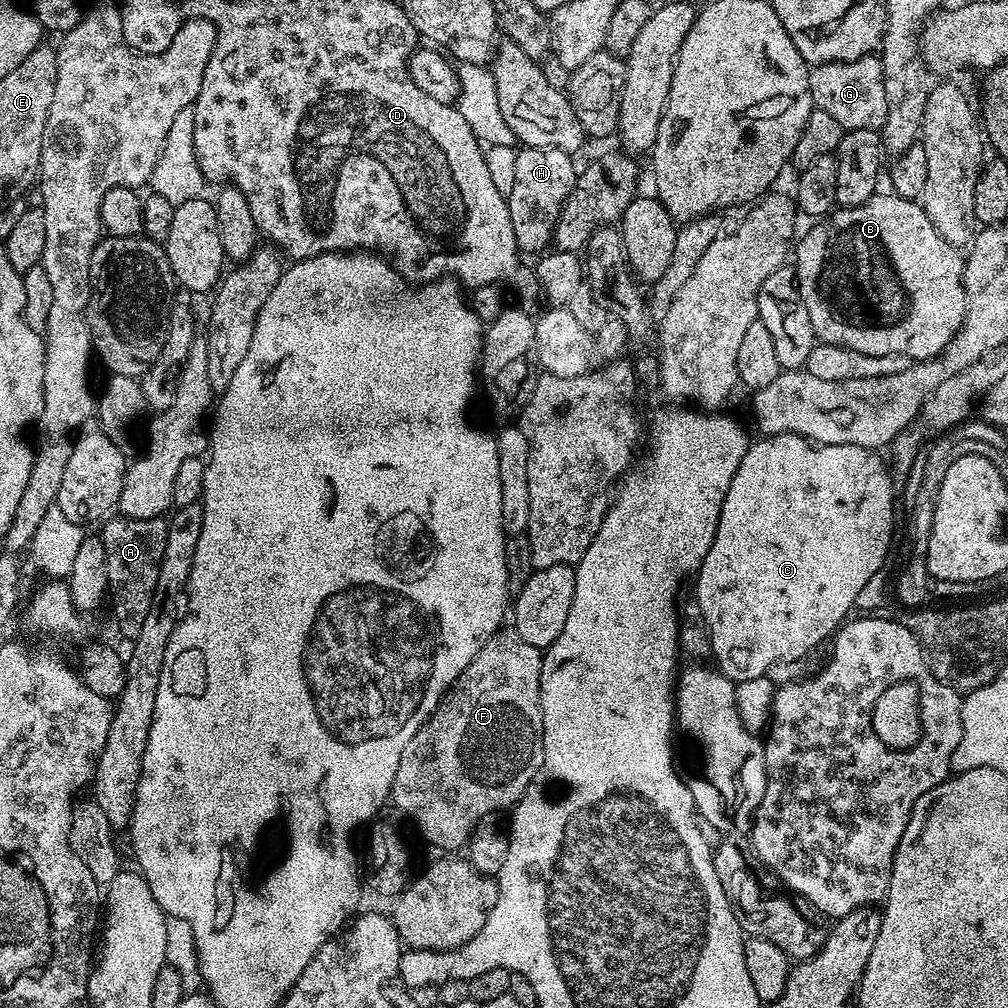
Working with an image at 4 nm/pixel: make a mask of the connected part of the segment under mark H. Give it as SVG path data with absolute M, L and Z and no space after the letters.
M521 147L516 153L514 162L514 188L506 199L510 210L510 222L514 226L514 238L517 249L521 253L536 252L540 254L552 244L552 231L556 229L556 219L570 194L570 190L576 185L578 175L577 165L572 165L573 157L567 152L557 148L530 148Z

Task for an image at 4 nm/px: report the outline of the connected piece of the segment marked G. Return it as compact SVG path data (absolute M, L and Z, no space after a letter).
M879 55L854 58L850 62L826 62L817 64L809 71L810 94L818 110L826 110L846 130L875 128L886 122L886 82L884 67Z

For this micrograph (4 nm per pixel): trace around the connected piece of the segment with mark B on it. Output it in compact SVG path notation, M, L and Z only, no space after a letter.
M889 194L871 196L862 206L853 208L837 207L831 214L823 217L804 237L799 237L794 248L794 267L796 270L796 286L800 290L800 300L806 306L806 314L810 314L810 326L814 326L814 334L821 344L833 344L850 350L858 350L862 354L881 356L894 354L906 356L909 361L932 360L947 348L950 341L956 337L956 332L964 321L964 261L961 249L955 248L938 230L934 230L934 222L924 212L923 207L915 199Z

